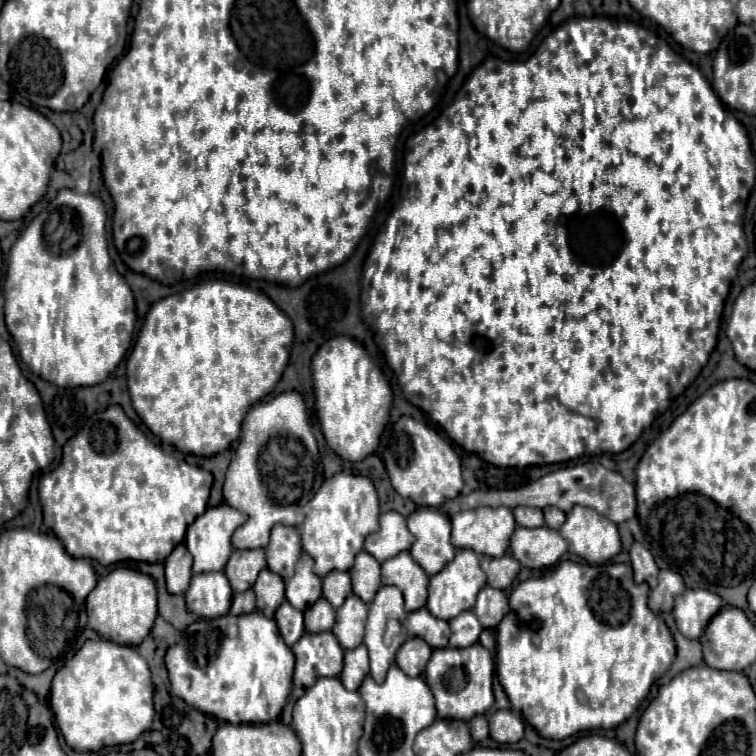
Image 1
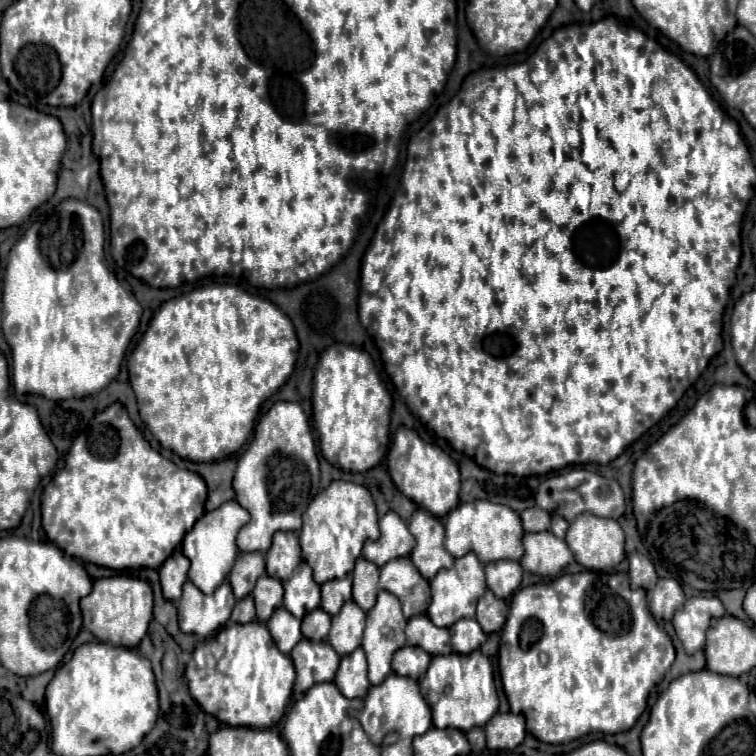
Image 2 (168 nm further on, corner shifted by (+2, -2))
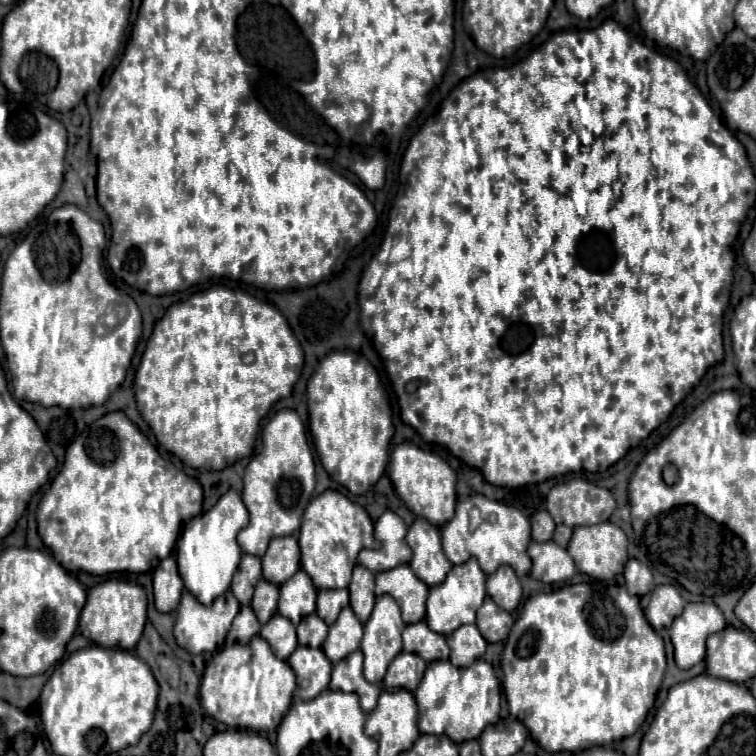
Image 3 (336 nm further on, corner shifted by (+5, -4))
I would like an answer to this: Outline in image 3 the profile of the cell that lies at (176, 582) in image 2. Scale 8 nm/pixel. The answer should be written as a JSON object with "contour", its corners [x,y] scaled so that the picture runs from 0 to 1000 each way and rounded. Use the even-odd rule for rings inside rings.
{"contour":[[[229,735],[218,738],[202,757],[205,802],[210,810],[229,810],[237,802],[237,786],[242,783],[242,767]]]}

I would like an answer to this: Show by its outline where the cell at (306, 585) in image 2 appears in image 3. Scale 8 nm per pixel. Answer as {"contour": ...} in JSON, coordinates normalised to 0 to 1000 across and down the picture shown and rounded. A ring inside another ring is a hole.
{"contour":[[[393,754],[374,775],[369,788],[369,812],[382,817],[390,828],[406,815],[417,810],[419,778],[411,765],[401,754]]]}

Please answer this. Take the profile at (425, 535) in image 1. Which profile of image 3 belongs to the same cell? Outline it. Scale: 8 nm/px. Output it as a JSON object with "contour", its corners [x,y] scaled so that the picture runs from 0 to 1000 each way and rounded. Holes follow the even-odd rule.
{"contour":[[[552,685],[538,704],[538,717],[546,728],[546,738],[541,743],[549,762],[567,775],[586,770],[591,754],[597,754],[597,743],[586,733],[583,725],[583,704],[578,696],[567,693],[562,685]]]}

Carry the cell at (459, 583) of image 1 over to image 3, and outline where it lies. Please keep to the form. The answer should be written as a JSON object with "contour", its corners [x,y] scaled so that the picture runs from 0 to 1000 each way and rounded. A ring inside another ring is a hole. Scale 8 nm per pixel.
{"contour":[[[620,738],[618,743],[599,749],[597,757],[591,759],[589,770],[583,770],[581,775],[573,775],[567,780],[565,815],[562,815],[565,828],[570,833],[591,841],[599,833],[604,833],[607,828],[612,828],[618,823],[628,823],[628,810],[642,791],[642,767],[644,767],[644,759],[634,751],[628,738]]]}

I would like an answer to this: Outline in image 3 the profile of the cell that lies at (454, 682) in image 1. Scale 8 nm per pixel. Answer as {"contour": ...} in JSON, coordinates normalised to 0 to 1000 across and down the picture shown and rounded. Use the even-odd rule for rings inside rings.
{"contour":[[[636,870],[618,884],[602,884],[594,873],[586,873],[565,881],[565,892],[549,913],[549,926],[554,929],[554,966],[560,971],[591,971],[610,984],[618,976],[634,976],[642,960],[660,952],[663,910],[652,881]]]}

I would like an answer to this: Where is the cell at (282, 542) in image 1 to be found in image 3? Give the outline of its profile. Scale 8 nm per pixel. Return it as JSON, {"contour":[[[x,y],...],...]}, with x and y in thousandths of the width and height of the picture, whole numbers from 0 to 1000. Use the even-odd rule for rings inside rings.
{"contour":[[[369,709],[356,717],[348,741],[348,765],[361,772],[374,772],[396,754],[396,722],[390,709]]]}

